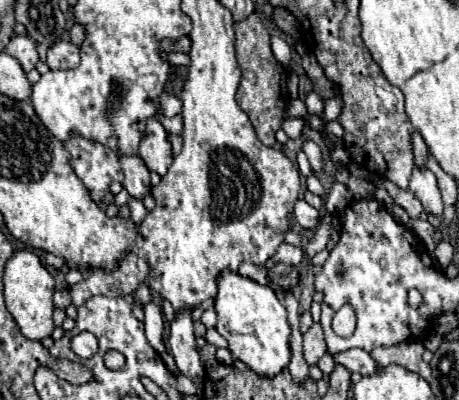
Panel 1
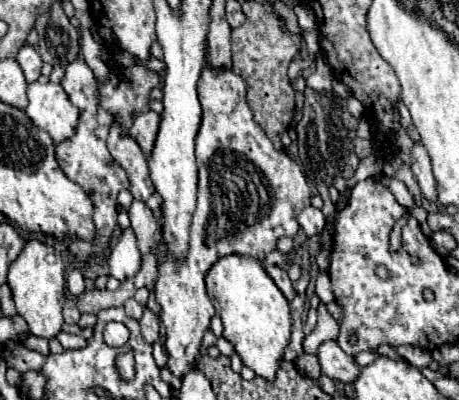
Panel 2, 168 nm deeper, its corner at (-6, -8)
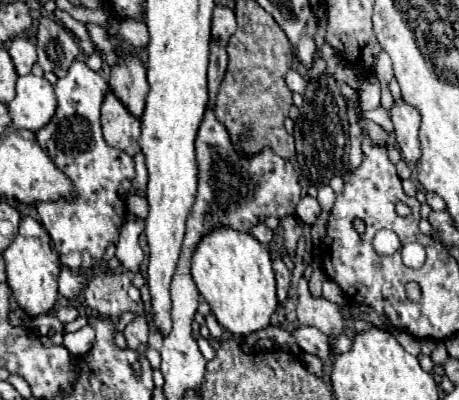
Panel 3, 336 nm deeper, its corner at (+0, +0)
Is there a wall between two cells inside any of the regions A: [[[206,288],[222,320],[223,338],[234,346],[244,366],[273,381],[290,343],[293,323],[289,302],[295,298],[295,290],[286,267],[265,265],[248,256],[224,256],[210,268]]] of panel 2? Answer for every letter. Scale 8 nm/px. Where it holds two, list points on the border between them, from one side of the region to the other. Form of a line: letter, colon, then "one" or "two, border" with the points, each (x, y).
A: two, border (264, 264), (262, 266), (263, 270), (288, 302)

